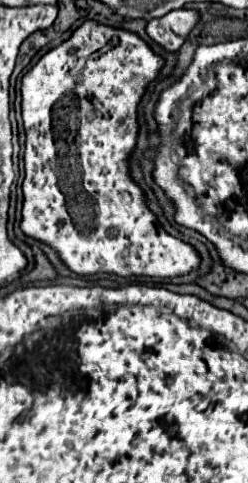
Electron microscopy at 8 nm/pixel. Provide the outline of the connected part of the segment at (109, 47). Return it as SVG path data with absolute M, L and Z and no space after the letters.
M85 21L65 43L51 49L25 73L21 83L21 112L25 123L25 179L23 179L23 233L59 251L63 263L77 275L97 271L121 277L177 277L197 271L195 249L155 225L155 215L147 209L143 191L131 181L127 157L137 143L137 105L149 81L163 67L151 47L135 33Z

